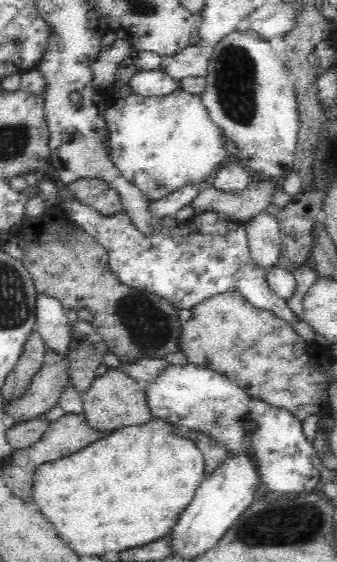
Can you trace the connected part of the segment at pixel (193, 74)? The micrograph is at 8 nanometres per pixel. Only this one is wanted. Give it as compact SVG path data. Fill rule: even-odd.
M192 42L173 57L162 56L161 70L181 82L185 78L207 77L209 60L201 47Z

